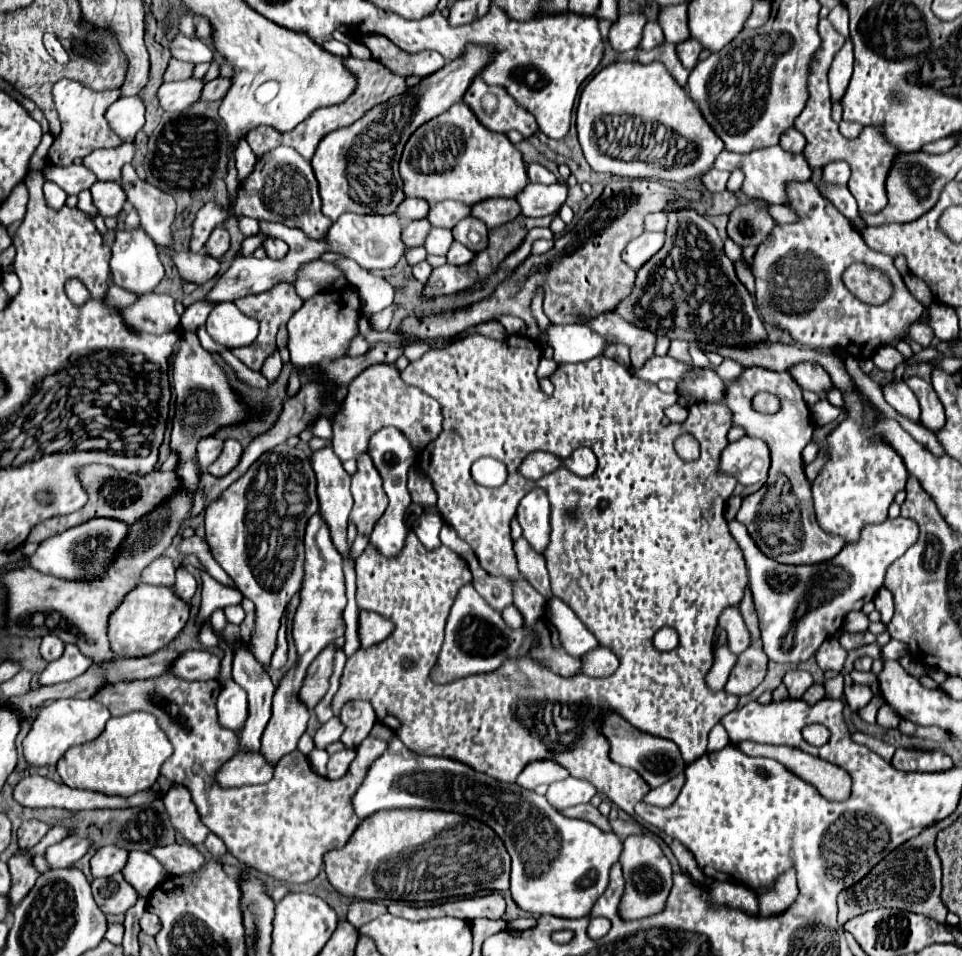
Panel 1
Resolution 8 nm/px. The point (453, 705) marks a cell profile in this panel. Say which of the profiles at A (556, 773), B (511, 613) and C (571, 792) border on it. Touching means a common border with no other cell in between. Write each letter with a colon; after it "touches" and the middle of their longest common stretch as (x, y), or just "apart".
A: touches (544, 760)
B: touches (519, 612)
C: touches (587, 781)

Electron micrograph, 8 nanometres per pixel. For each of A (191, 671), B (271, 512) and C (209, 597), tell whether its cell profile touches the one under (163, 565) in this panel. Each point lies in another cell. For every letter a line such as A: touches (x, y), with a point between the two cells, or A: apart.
A: apart
B: apart
C: apart

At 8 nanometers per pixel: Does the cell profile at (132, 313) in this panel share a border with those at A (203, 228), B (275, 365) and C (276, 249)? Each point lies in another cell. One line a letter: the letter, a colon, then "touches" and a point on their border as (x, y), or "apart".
A: apart
B: apart
C: apart

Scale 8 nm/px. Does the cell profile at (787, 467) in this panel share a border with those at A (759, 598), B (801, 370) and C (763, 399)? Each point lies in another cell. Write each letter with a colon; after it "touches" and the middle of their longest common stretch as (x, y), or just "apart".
A: touches (777, 560)
B: touches (791, 377)
C: touches (766, 412)

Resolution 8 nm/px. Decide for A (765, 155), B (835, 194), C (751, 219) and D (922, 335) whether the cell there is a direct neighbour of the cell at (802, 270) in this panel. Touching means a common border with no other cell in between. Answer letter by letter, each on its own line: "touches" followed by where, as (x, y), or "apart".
A: touches (792, 180)
B: touches (835, 206)
C: touches (767, 236)
D: touches (909, 328)

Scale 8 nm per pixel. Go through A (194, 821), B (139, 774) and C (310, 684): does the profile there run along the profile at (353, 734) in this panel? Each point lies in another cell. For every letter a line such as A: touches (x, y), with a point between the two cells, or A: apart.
A: apart
B: apart
C: apart

